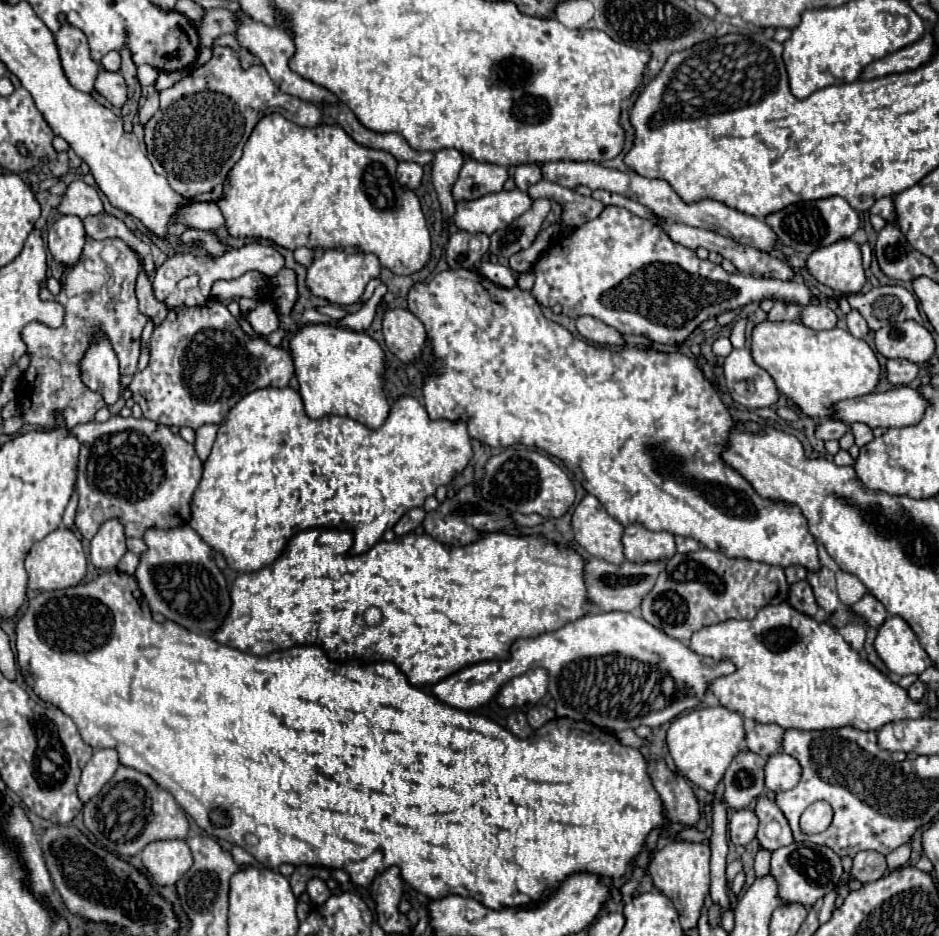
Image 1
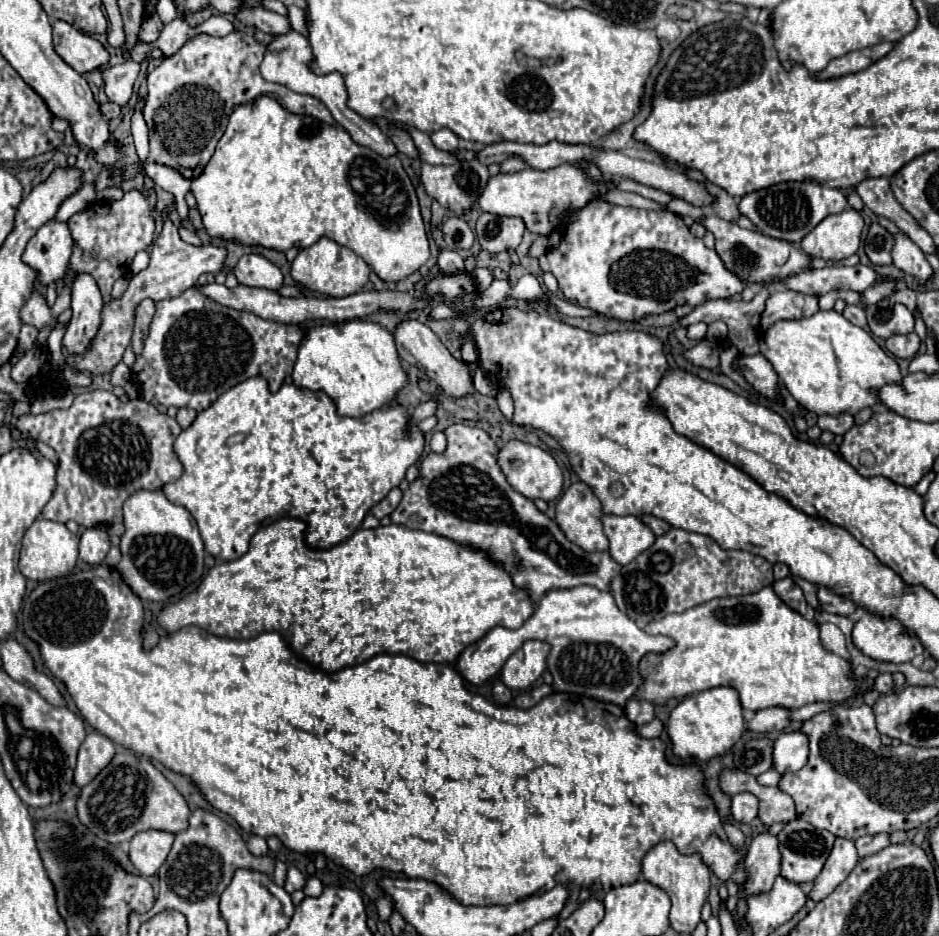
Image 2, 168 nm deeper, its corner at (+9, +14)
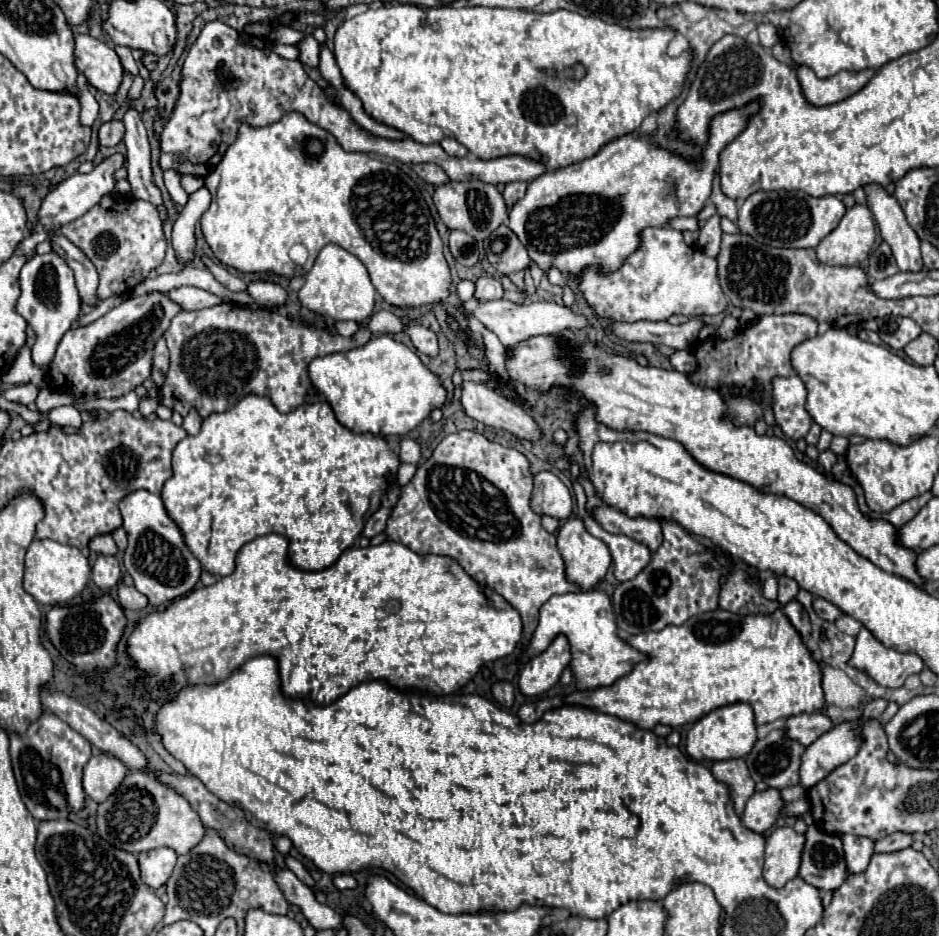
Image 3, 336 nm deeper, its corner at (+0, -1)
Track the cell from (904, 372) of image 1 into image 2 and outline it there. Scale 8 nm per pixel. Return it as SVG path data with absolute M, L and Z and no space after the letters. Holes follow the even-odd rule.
M915 332L911 334L897 334L897 336L891 336L885 340L885 348L895 356L895 358L913 358L917 356L919 352L919 346L921 346L921 340Z

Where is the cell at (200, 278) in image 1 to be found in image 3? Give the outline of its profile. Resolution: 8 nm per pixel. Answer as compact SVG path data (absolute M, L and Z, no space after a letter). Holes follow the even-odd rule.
M148 293L122 301L118 307L84 327L68 329L56 349L56 357L50 365L52 369L48 369L50 389L68 393L76 401L122 397L124 393L134 391L150 377L156 339L164 335L178 311L180 307L164 293Z

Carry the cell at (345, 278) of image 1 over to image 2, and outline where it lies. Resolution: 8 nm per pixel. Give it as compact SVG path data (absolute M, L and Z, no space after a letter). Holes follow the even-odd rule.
M321 238L313 246L303 248L291 264L291 276L299 286L319 292L319 294L333 296L333 298L341 298L341 296L359 292L365 286L369 272L371 272L371 268L367 266L367 262L361 256L357 256L351 248L339 246L337 242L333 242L329 238Z

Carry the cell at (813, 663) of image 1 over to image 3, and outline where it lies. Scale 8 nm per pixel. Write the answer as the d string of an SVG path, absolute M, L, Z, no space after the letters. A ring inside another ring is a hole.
M716 609L716 611L708 611L704 615L694 615L692 619L688 619L686 623L682 625L668 625L664 627L662 631L650 631L650 633L640 633L640 635L632 635L626 639L626 643L630 647L634 647L636 651L640 653L646 653L646 659L636 663L634 669L626 675L626 677L620 677L616 683L608 685L608 687L596 687L592 691L572 691L570 695L564 697L564 703L566 705L584 705L584 707L594 707L596 711L604 711L606 715L616 715L618 719L624 719L640 729L654 729L658 723L662 725L670 725L670 727L680 727L680 725L686 725L686 723L694 723L698 721L700 717L704 717L708 711L714 711L716 707L724 707L724 705L732 705L732 703L748 703L752 709L754 709L754 715L756 715L756 723L762 725L762 723L772 723L776 719L782 719L782 717L794 717L794 715L800 715L800 713L812 713L814 709L824 709L826 701L824 701L824 693L822 693L822 687L820 687L820 681L822 681L822 671L820 671L820 663L812 657L812 653L806 649L804 641L800 639L798 631L792 627L792 623L788 621L788 617L782 613L782 609L776 609L772 615L736 615L736 613L730 613L730 611L722 611L722 609Z

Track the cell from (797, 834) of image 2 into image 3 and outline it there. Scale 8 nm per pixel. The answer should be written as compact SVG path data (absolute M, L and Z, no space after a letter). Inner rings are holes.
M808 813L804 815L804 819L808 821L808 835L798 875L818 889L834 891L850 875L846 869L842 841L838 835L820 831L820 827L816 827Z

